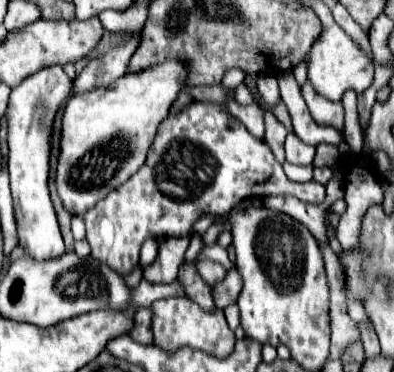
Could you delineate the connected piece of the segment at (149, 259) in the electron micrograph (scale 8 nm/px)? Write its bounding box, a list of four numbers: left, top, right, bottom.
[139,239,158,267]

